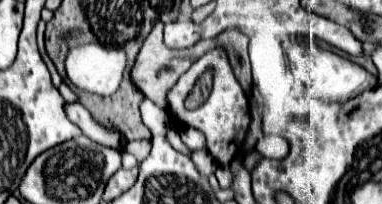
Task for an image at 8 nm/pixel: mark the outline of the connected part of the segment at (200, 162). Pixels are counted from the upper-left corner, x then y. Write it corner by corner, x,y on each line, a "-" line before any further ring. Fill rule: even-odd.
193,150
193,152
189,154
189,158
191,158
191,162
195,164
197,172
203,174
205,178
207,178
209,174
213,174
215,168
217,168
215,160
211,160
211,154
209,154
207,150

